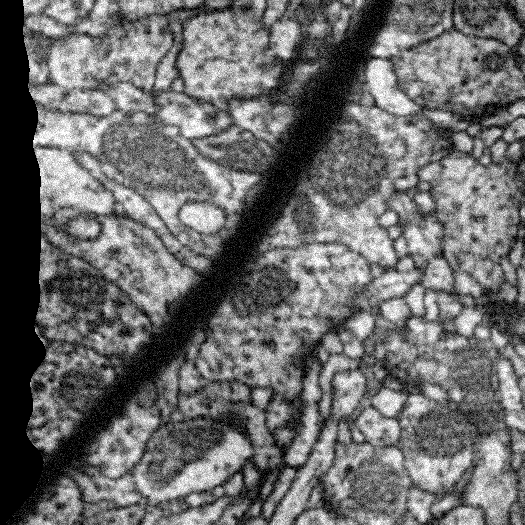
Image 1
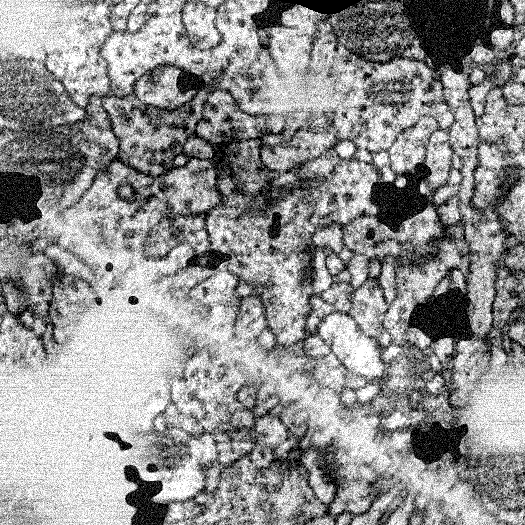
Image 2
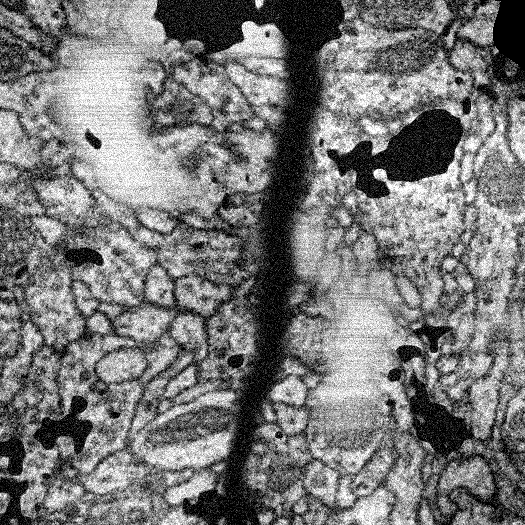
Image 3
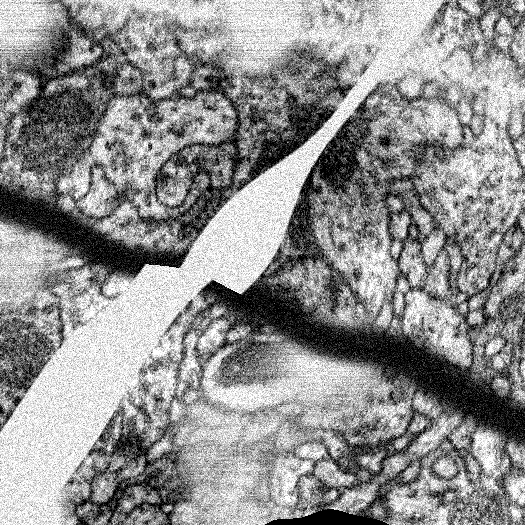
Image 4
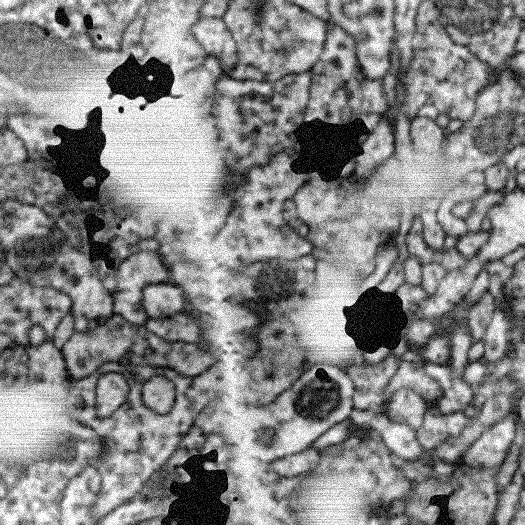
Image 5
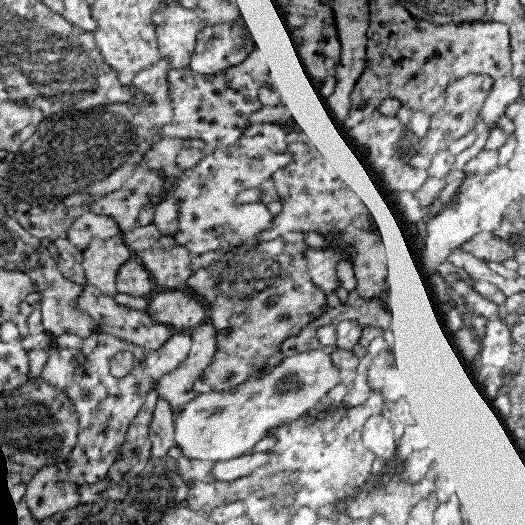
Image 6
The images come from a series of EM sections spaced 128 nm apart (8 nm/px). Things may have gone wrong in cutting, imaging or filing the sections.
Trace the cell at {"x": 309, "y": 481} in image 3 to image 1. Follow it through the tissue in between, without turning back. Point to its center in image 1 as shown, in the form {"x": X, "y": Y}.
{"x": 420, "y": 502}

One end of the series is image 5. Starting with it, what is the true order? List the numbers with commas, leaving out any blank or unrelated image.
5, 6, 2, 4, 3, 1

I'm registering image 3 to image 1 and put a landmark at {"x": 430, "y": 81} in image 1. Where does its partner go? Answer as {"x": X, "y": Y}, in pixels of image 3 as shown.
{"x": 342, "y": 72}

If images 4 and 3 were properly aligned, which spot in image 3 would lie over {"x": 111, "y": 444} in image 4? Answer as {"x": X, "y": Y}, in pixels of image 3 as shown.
{"x": 49, "y": 466}

